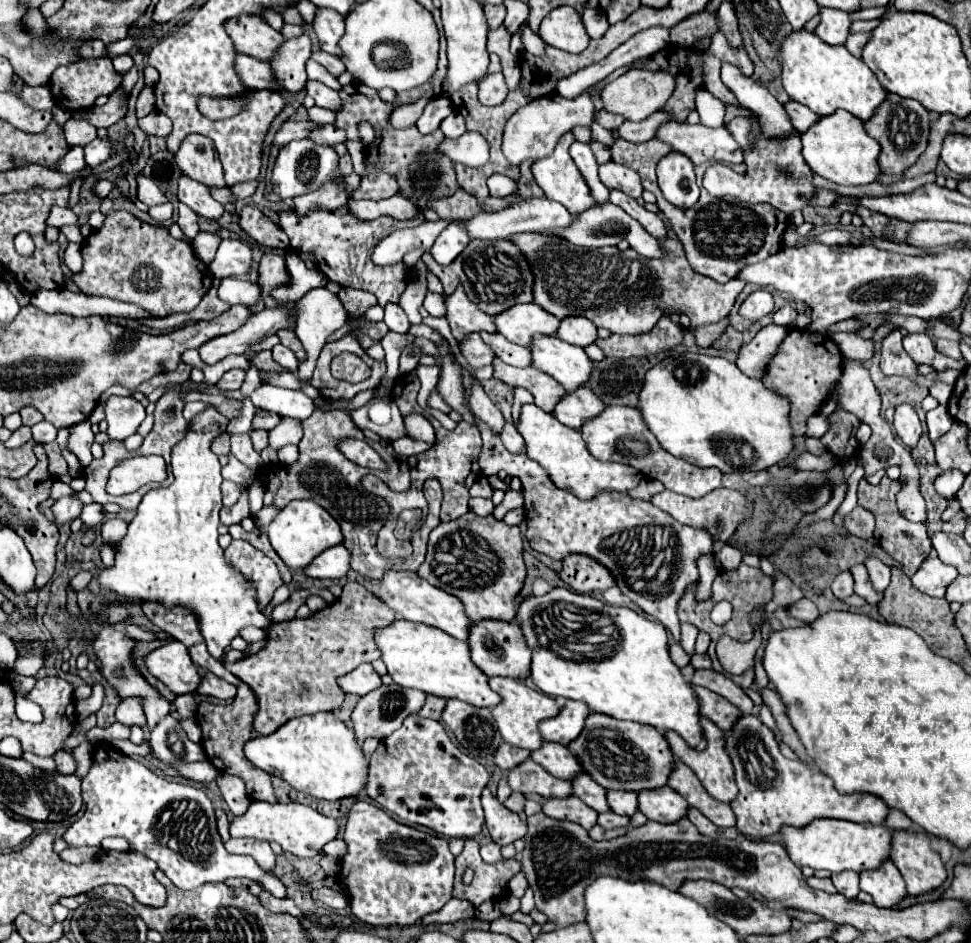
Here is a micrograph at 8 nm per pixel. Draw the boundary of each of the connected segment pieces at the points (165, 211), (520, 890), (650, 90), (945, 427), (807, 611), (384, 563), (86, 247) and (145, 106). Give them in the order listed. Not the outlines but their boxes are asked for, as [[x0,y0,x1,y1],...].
[[148,202,173,222],[507,871,528,898],[603,68,675,122],[927,406,953,442],[791,598,819,624],[257,408,441,580],[73,210,213,316],[137,90,155,118]]

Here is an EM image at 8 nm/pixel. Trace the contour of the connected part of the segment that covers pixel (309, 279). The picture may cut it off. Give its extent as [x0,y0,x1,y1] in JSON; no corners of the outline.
[271,252,327,304]

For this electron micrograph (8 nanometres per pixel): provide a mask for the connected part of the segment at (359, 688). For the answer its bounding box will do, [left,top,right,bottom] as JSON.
[339,664,381,696]

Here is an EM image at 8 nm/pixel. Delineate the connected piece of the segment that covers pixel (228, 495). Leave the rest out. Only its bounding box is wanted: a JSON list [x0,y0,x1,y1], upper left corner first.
[221,482,241,506]

